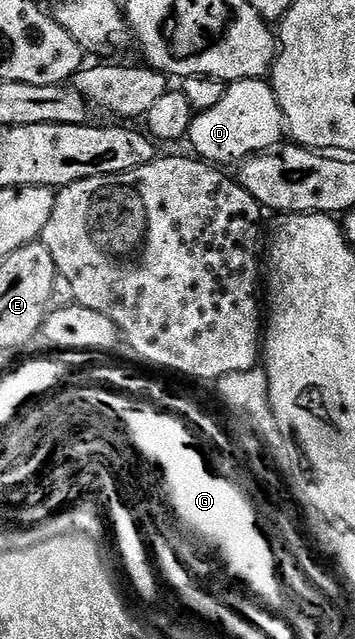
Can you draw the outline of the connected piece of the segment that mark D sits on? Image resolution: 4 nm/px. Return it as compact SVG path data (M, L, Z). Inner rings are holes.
M247 79L228 84L222 101L218 101L214 109L199 112L193 118L186 139L192 142L193 149L197 151L193 152L201 160L213 165L225 165L279 148L280 138L285 138L285 135L284 114L272 91L271 82Z

